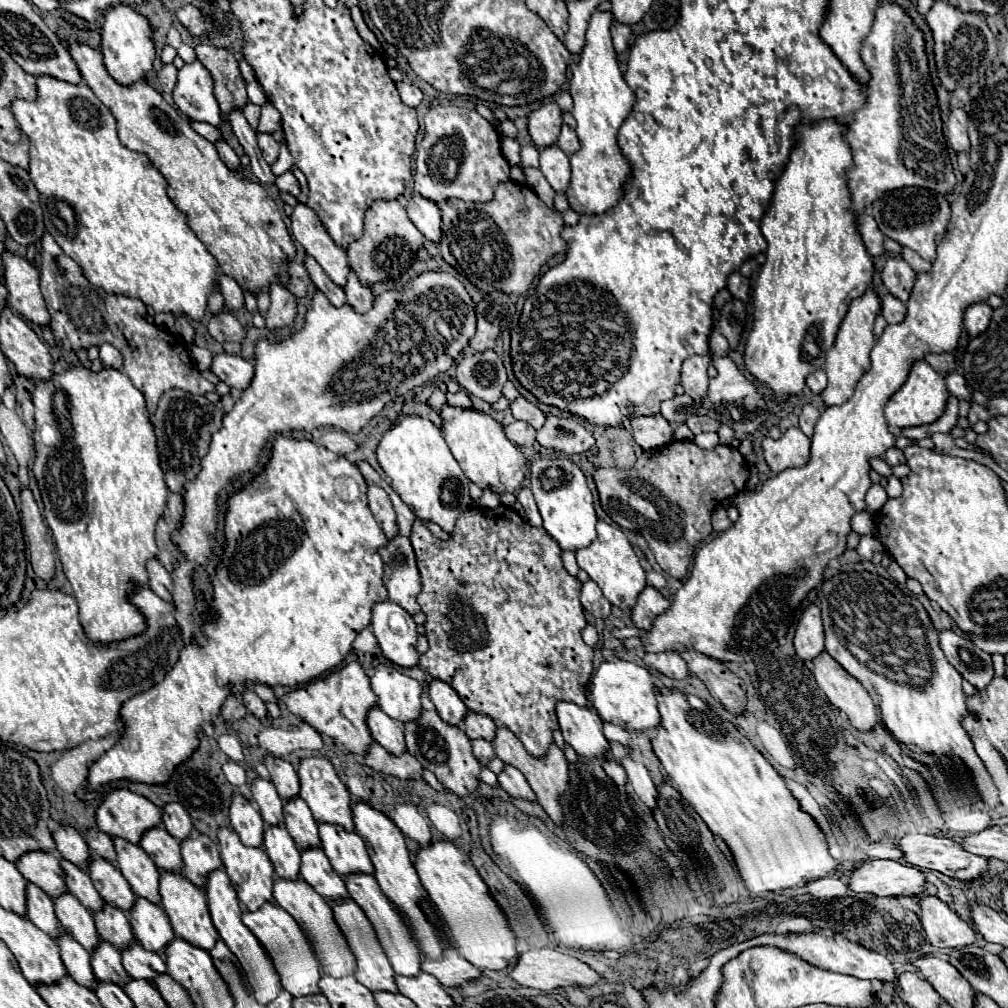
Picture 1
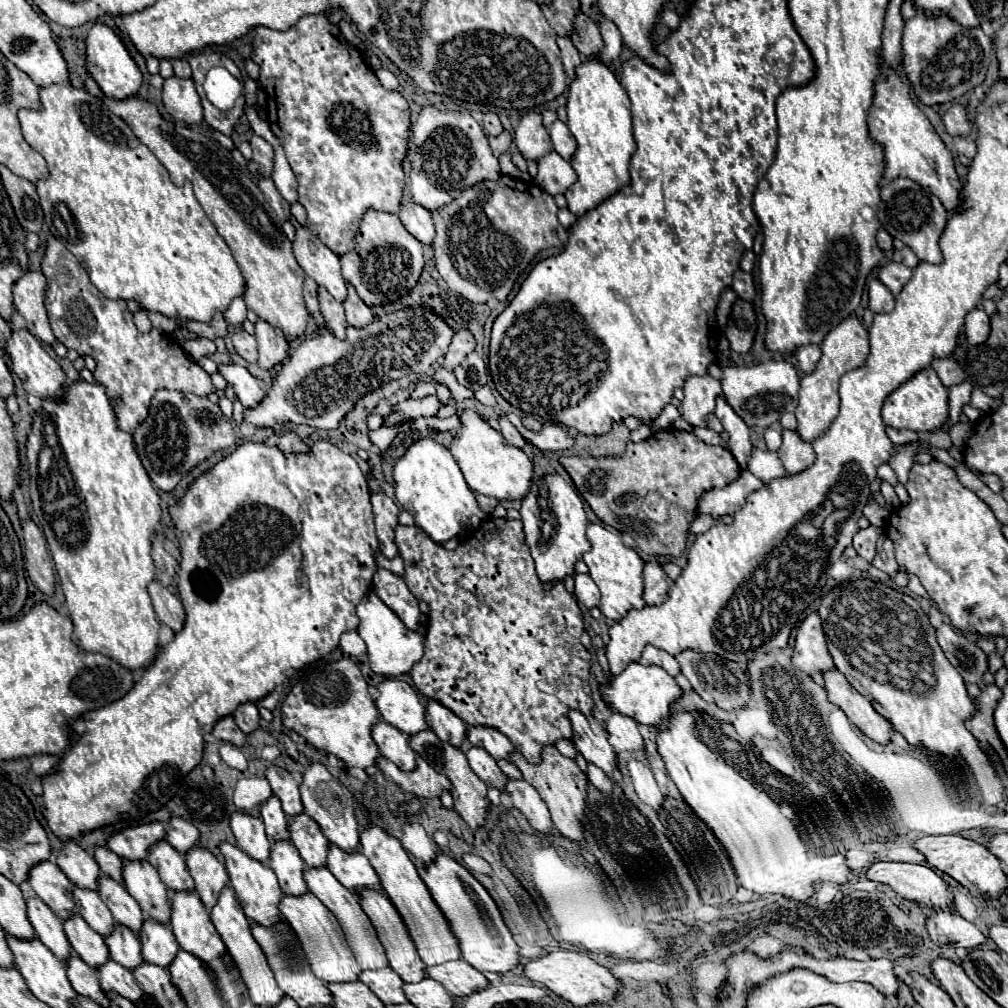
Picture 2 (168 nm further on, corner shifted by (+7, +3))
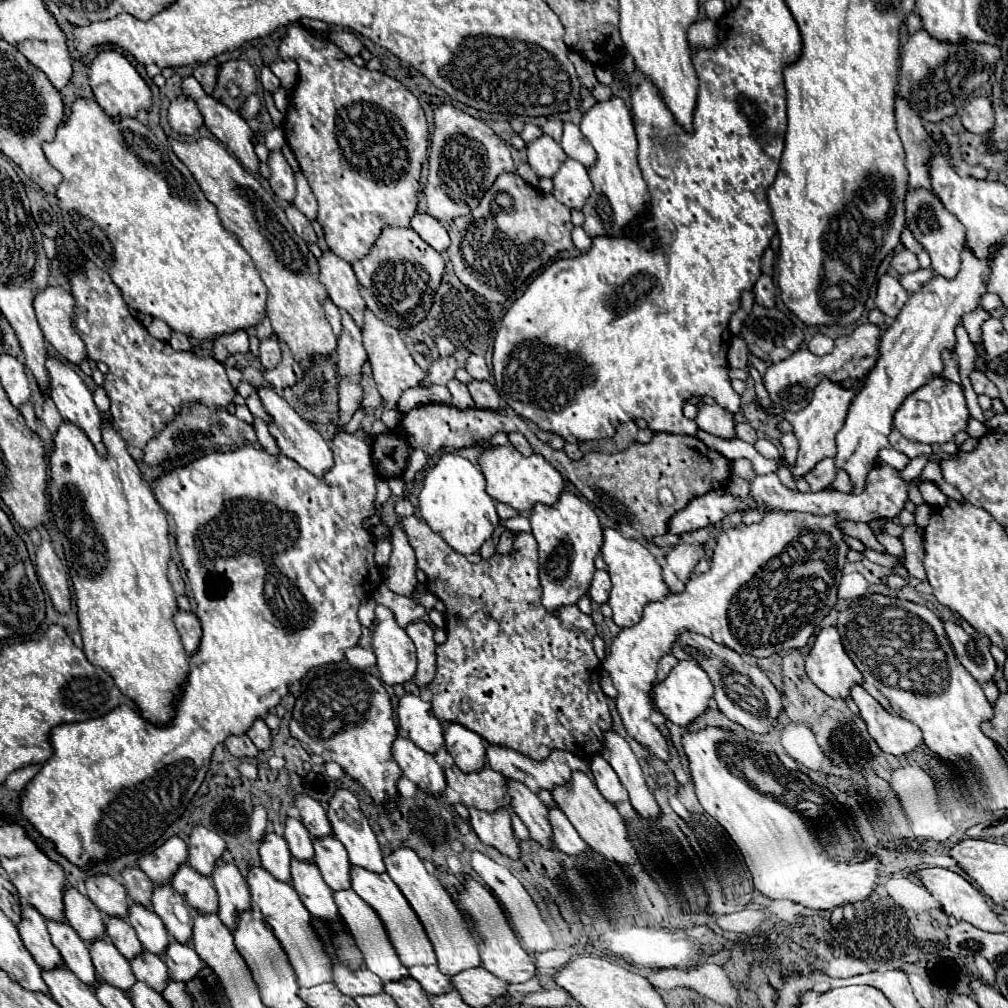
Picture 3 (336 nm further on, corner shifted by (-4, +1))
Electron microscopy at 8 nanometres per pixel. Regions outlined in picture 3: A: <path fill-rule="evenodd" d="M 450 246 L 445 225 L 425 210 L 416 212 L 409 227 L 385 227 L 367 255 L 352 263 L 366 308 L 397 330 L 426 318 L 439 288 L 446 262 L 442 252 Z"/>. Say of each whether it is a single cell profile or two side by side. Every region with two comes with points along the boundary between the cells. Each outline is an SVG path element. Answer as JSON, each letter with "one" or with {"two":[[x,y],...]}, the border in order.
{"A":{"two":[[410,225],[433,249],[441,254]]}}

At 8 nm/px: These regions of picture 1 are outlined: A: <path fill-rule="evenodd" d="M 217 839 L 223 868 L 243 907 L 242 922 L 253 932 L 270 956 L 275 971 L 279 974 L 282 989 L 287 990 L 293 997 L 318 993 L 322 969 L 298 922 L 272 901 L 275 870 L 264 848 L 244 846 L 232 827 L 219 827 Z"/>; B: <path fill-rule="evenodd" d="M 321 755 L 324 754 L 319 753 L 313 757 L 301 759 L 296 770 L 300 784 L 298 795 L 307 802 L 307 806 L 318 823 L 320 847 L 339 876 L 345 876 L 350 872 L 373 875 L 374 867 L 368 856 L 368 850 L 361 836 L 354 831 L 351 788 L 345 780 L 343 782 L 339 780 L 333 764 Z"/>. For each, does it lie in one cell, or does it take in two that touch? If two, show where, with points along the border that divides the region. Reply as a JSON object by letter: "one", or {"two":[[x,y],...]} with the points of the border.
{"A":{"two":[[271,901],[263,902],[252,911],[248,909],[243,910]]},"B":{"two":[[317,822],[338,823],[347,830],[353,831]]}}

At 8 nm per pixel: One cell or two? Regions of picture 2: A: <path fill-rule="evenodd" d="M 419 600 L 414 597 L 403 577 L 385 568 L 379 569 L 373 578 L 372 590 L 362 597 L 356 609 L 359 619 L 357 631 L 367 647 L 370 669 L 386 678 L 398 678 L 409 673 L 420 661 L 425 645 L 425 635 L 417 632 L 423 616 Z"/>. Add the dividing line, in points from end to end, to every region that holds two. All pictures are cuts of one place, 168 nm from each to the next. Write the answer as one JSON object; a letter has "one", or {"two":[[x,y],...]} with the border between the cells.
{"A":{"two":[[372,589],[406,627],[416,631]]}}

